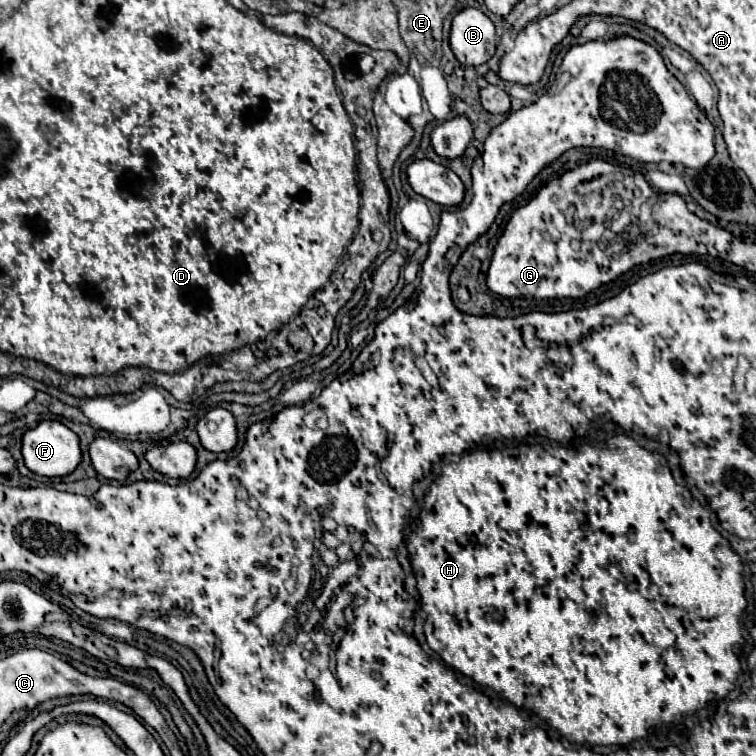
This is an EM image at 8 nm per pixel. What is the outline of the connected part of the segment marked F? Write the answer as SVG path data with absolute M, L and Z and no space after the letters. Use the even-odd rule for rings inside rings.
M42 421L38 423L38 427L26 431L22 437L22 455L26 467L36 475L44 475L44 477L70 475L82 461L78 435L60 421Z

